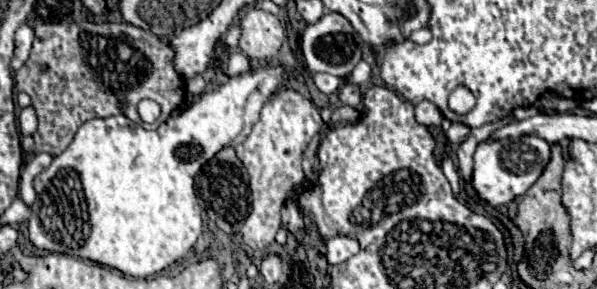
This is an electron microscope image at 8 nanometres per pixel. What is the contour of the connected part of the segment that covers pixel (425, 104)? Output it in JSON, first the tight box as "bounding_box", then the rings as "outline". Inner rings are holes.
{"bounding_box":[414,101,442,127],"outline":[[[422,101],[422,103],[418,103],[416,107],[414,107],[414,119],[420,123],[420,125],[426,125],[426,127],[430,127],[430,125],[440,125],[442,123],[442,113],[438,111],[438,107],[434,107],[430,101]]]}

